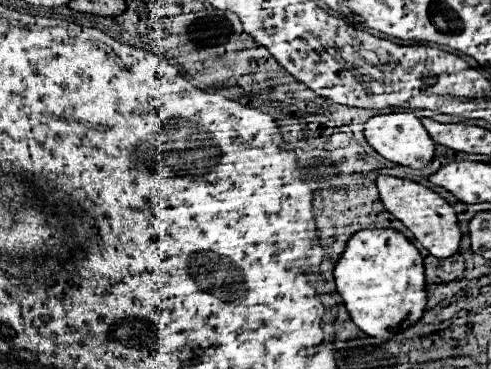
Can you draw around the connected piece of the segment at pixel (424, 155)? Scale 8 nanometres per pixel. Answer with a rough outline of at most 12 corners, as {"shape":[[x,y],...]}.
{"shape":[[413,112],[381,114],[365,138],[385,160],[425,168],[435,142]]}

